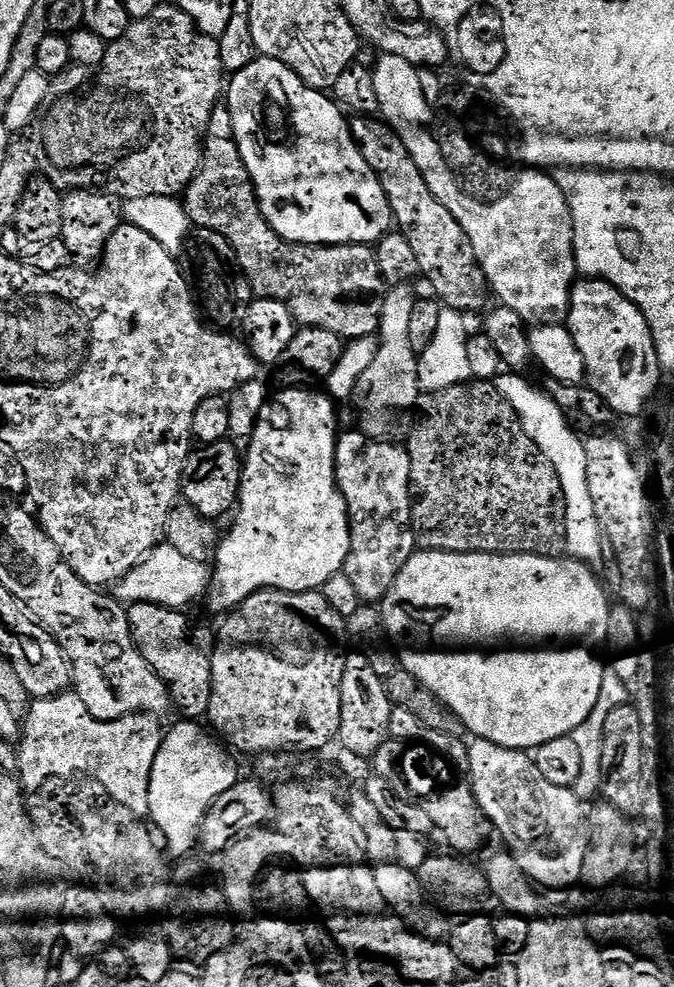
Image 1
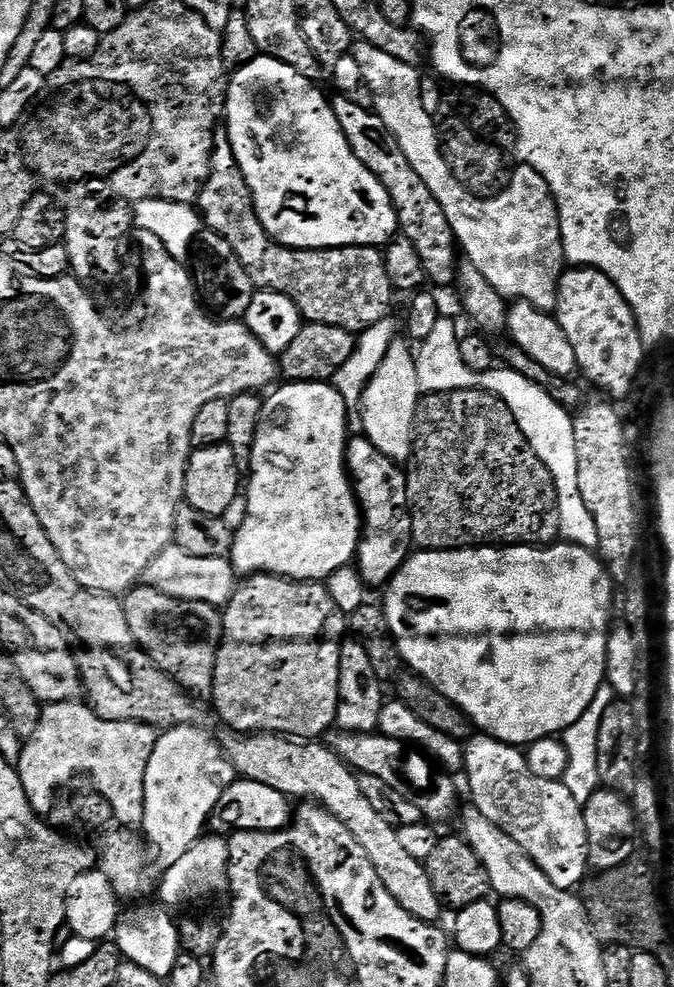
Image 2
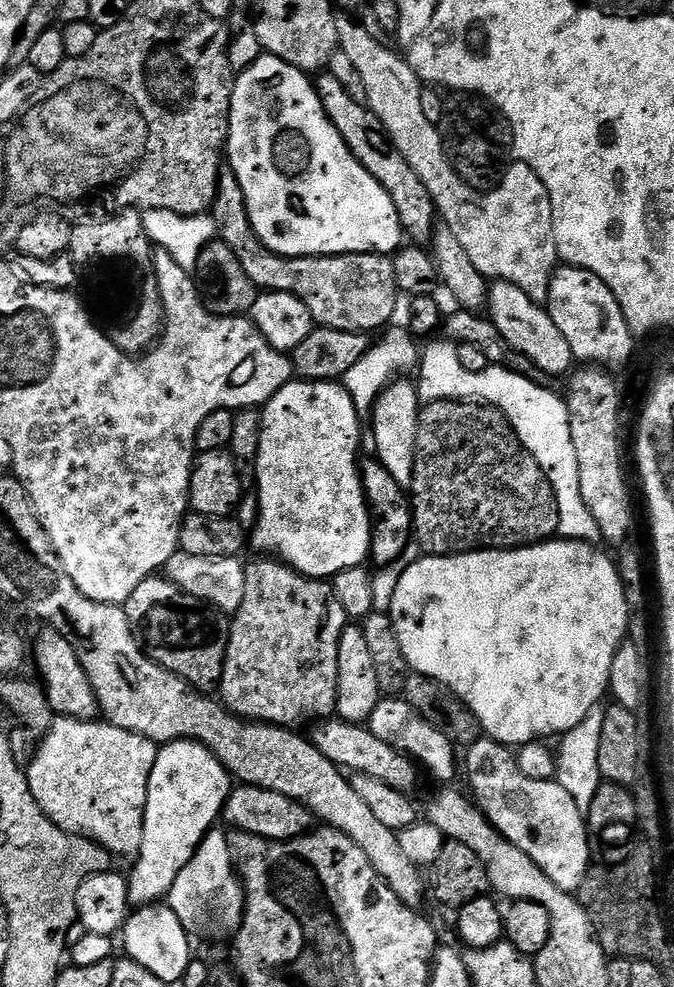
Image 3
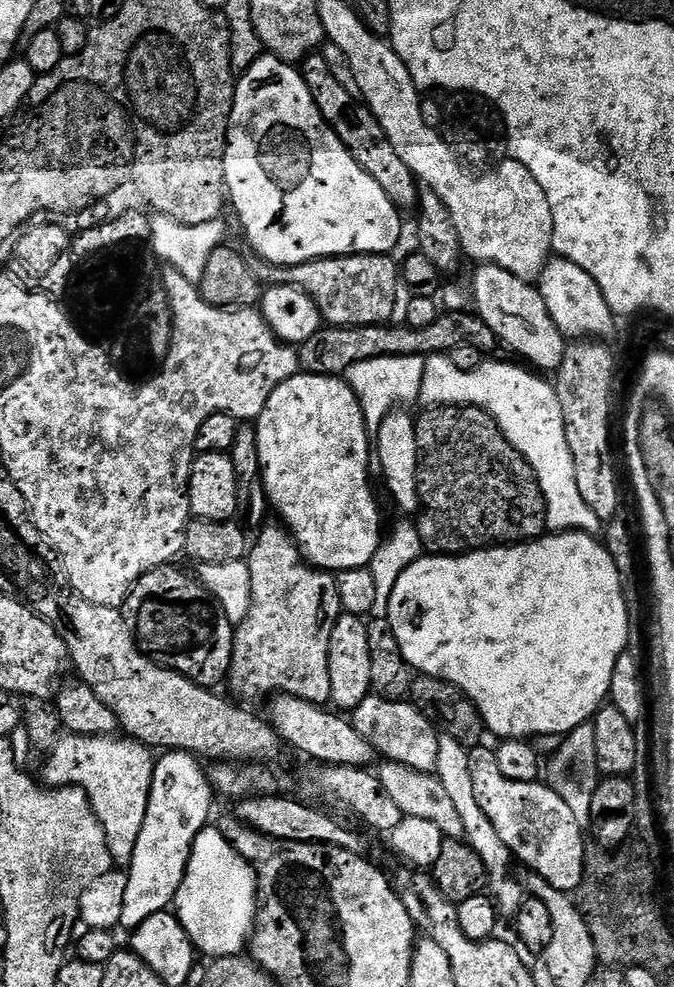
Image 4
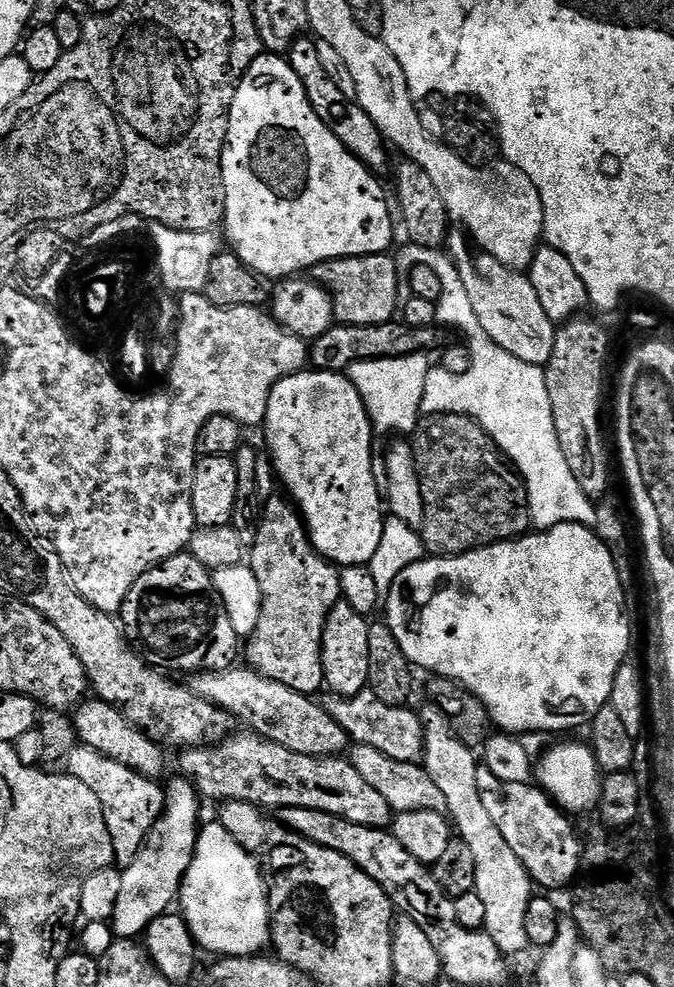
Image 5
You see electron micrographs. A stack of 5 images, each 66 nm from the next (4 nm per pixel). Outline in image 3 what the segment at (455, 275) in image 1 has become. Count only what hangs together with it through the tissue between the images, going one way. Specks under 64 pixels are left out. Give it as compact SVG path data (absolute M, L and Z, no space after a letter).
M331 70L321 71L315 77L314 83L330 122L338 130L338 134L342 134L342 142L346 142L350 154L374 178L374 182L378 182L378 186L382 186L382 190L390 194L390 202L394 202L394 210L398 210L403 235L411 243L427 245L438 220L436 203L430 198L430 190L426 190L422 178L418 178L418 174L414 174L414 169L410 167L410 162L402 158L402 154L396 149L382 122L372 113L371 108L367 104L354 102L354 98L346 94L342 82L334 78Z

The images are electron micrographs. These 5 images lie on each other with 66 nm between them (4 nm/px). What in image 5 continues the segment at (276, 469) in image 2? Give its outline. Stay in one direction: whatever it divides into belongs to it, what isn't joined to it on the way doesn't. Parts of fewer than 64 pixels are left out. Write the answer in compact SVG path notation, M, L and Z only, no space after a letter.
M305 370L282 378L268 399L262 431L268 439L272 464L284 483L283 491L303 516L317 552L337 566L368 566L382 540L386 512L382 507L382 488L376 485L376 472L372 469L372 423L358 390L354 390L347 375Z

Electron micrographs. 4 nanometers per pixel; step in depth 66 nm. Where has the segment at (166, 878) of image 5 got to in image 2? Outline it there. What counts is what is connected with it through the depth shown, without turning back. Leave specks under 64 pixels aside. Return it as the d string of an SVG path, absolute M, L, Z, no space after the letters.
M183 724L161 731L156 737L154 754L150 754L150 762L146 762L142 825L143 835L154 856L156 851L157 858L164 860L165 865L178 862L178 858L182 858L182 854L186 854L186 850L205 835L208 819L211 816L213 819L224 799L224 791L237 778L223 748L200 726Z

